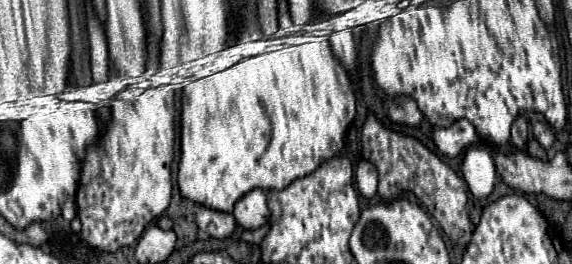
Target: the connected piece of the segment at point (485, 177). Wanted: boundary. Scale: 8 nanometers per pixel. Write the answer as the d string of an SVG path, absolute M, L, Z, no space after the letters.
M483 145L469 147L465 151L461 171L463 171L463 177L469 185L469 191L477 199L487 197L493 191L497 171L495 171L495 163L493 163L493 157L487 151L487 147L483 147Z

